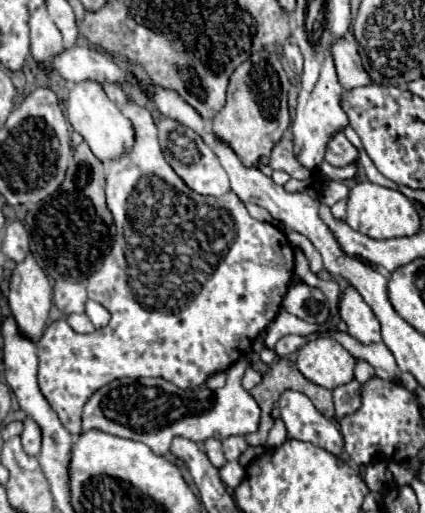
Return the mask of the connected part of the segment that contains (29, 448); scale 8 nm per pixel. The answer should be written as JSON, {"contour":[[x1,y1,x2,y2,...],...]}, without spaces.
{"contour":[[31,417,23,419,23,433,21,433,21,443,25,453,29,455,39,455,41,449,41,433,39,433,39,425,35,425,35,421,31,421]]}

